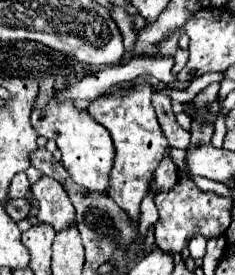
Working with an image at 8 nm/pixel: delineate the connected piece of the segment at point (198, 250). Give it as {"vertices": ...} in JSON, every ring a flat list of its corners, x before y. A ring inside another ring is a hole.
{"vertices":[[194,236,192,240,190,240,190,244,188,244,188,250,190,250,190,256,192,258,202,258,204,256,204,252,206,252,206,238,204,236]]}

